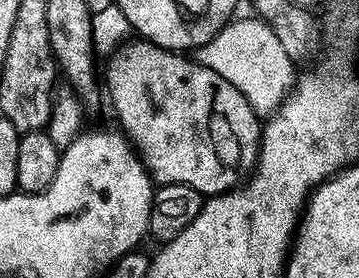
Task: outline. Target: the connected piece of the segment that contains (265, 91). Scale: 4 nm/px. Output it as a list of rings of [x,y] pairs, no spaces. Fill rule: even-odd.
[[[250,16],[228,21],[220,33],[197,50],[197,61],[209,71],[217,71],[225,83],[233,83],[256,115],[270,115],[291,92],[297,80],[297,65],[285,55],[285,47],[273,35],[273,27],[260,21],[258,16]]]

